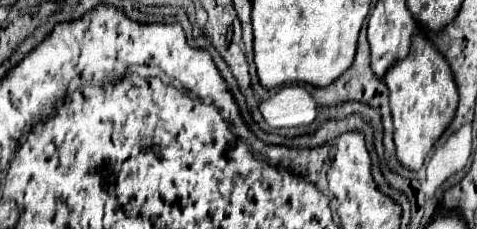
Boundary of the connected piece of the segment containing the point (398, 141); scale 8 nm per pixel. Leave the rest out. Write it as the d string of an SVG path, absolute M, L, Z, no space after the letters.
M415 34L411 40L409 56L397 60L385 72L383 80L389 88L389 104L391 104L393 126L395 126L393 140L397 148L397 158L405 168L419 170L427 154L435 146L435 142L441 138L441 134L449 128L449 124L455 118L459 92L457 92L453 72L445 56L441 56L441 52L433 48L433 42L429 42L421 34Z

